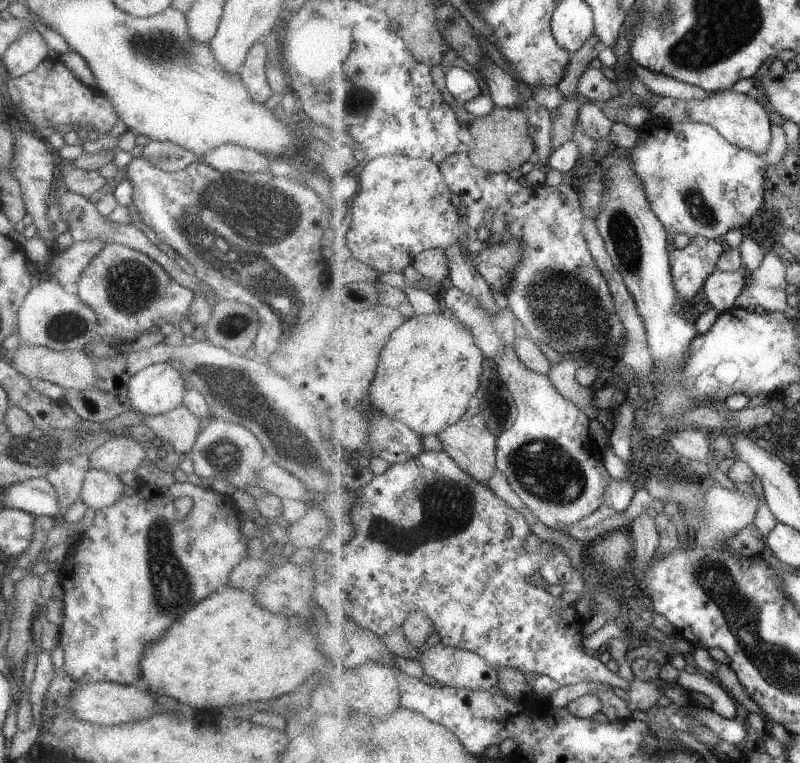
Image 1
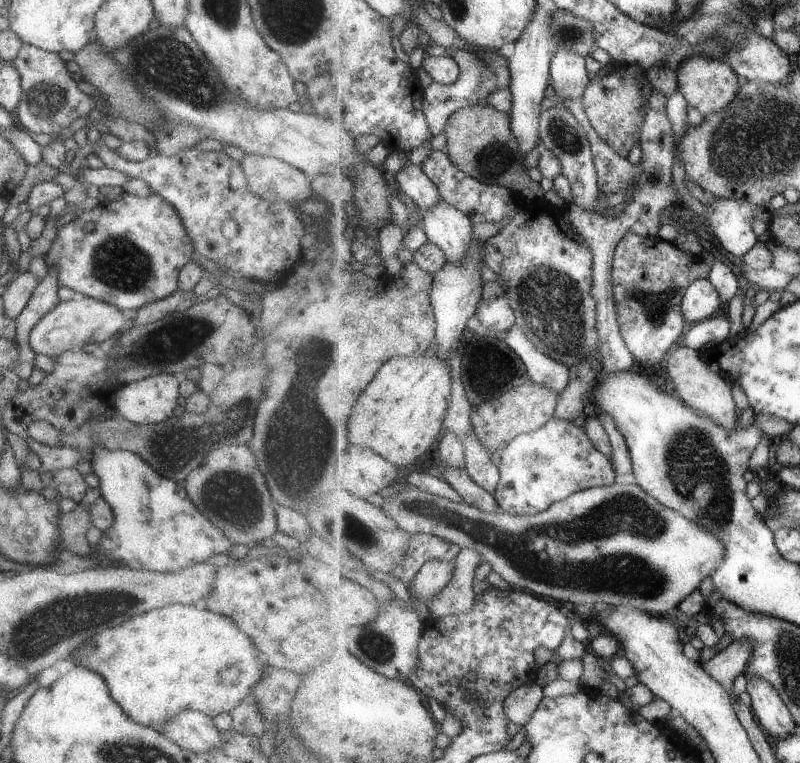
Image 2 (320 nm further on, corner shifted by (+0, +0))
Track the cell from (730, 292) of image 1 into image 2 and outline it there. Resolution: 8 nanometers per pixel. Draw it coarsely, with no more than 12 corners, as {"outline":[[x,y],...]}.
{"outline":[[710,279],[687,289],[682,311],[690,326],[721,308]]}

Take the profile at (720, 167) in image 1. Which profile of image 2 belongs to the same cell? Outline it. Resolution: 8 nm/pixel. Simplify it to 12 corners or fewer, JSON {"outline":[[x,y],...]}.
{"outline":[[716,198],[707,206],[727,252],[742,259],[757,244],[753,214],[763,208]]}

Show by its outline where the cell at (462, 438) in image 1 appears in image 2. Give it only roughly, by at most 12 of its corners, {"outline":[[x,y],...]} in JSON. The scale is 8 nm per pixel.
{"outline":[[463,551],[453,580],[428,604],[435,619],[474,607],[473,580],[485,560]]}

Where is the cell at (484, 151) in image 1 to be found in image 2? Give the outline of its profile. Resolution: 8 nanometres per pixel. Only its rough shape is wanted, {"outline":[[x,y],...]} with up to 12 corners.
{"outline":[[463,107],[445,152],[465,174],[545,198],[527,176],[509,111]]}

